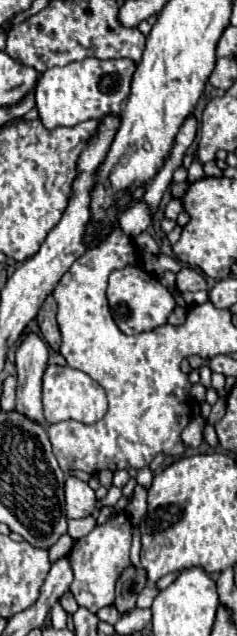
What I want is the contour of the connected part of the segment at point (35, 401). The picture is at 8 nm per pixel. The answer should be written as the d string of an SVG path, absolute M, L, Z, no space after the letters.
M28 332L24 340L16 346L16 370L18 370L18 392L16 392L16 410L40 424L44 424L42 416L42 374L48 362L48 346L46 342Z

